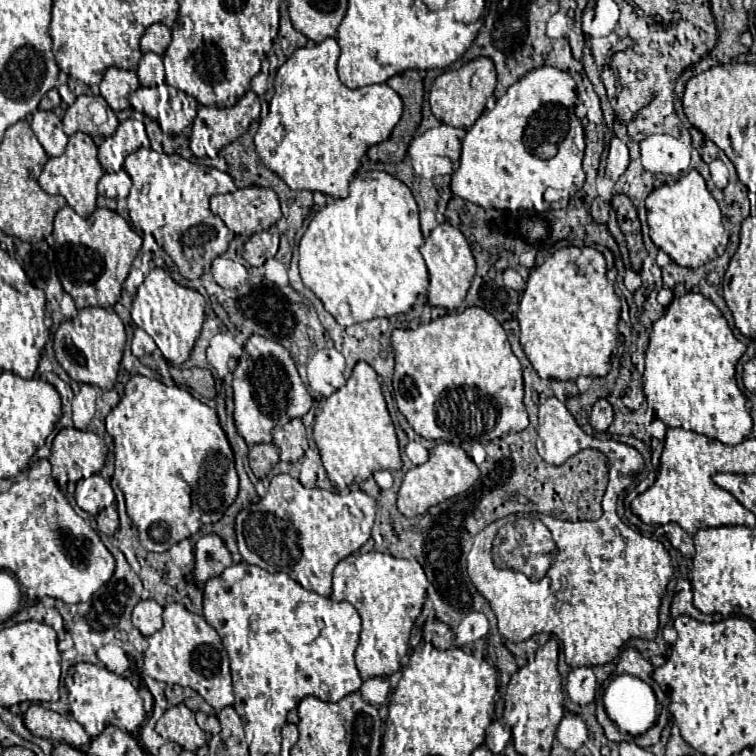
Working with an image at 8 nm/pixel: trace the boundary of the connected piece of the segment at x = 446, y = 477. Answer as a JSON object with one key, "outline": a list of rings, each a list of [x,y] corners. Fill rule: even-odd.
{"outline":[[[441,441],[439,445],[431,449],[427,463],[417,465],[405,473],[401,489],[399,489],[399,497],[397,497],[397,507],[405,517],[423,515],[429,507],[467,491],[479,479],[479,475],[481,473],[477,465],[471,461],[471,457],[461,447]]]}

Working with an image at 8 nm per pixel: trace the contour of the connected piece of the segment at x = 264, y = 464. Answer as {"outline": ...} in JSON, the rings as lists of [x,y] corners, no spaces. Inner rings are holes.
{"outline":[[[261,443],[249,449],[249,465],[255,477],[259,479],[263,479],[273,469],[273,465],[277,465],[277,461],[279,461],[279,449],[273,443]]]}

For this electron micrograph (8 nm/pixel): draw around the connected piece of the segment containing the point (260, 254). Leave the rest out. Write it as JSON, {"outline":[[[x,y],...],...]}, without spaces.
{"outline":[[[269,227],[261,233],[255,233],[247,243],[245,243],[245,251],[243,251],[243,259],[251,265],[251,267],[259,267],[265,263],[265,259],[275,257],[279,247],[279,231],[277,227]]]}

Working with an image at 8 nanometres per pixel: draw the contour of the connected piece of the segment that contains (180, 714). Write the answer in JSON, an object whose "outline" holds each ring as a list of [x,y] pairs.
{"outline":[[[183,703],[169,707],[157,721],[155,731],[163,739],[173,741],[189,751],[197,751],[201,745],[205,745],[205,733],[195,723],[193,711],[187,709]]]}

